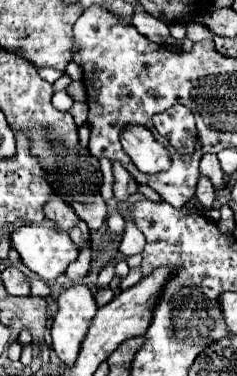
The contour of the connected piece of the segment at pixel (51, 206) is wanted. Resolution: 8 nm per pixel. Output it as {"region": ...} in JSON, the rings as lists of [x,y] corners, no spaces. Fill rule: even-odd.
{"region":[[[53,192],[51,198],[47,200],[47,206],[43,206],[43,212],[45,212],[45,216],[47,216],[49,220],[55,222],[55,228],[65,230],[65,232],[67,232],[69,228],[73,228],[75,222],[78,222],[78,217],[75,212],[71,210],[71,206],[67,206],[67,202],[59,200],[55,192]]]}

